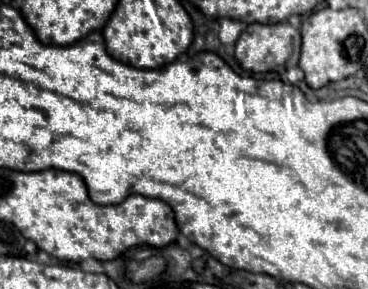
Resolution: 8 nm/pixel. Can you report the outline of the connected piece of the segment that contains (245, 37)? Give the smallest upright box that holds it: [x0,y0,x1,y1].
[235,22,301,74]

